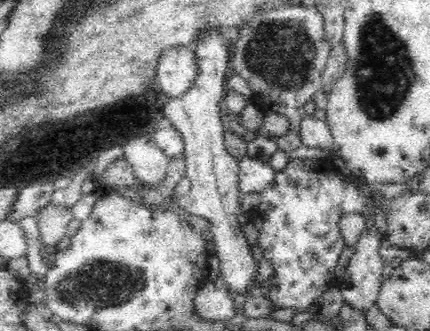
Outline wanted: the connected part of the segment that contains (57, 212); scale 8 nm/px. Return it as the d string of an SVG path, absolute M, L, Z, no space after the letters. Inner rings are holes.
M50 203L37 213L39 239L47 247L56 248L60 240L66 236L68 223L73 218L72 211L69 208Z

